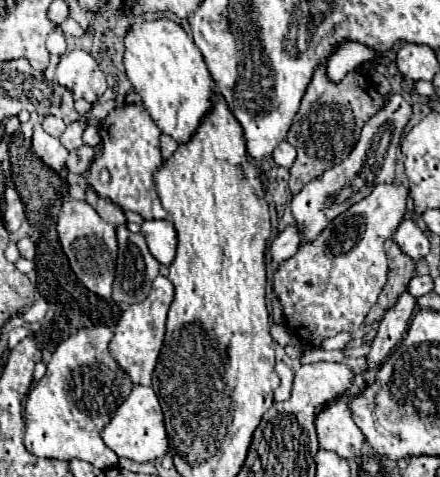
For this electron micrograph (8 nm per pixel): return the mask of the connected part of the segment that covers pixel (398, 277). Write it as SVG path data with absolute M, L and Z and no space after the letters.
M387 239L385 241L385 253L389 259L389 275L387 275L387 283L379 295L377 307L371 307L371 311L365 317L365 325L375 325L377 321L381 321L381 317L385 315L385 311L389 307L393 307L393 303L397 303L399 295L403 291L407 291L407 283L409 279L415 275L415 261L409 259L395 241Z

